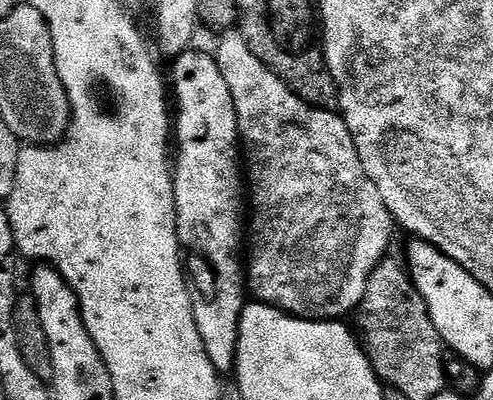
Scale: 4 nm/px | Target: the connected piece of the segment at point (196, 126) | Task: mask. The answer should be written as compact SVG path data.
M191 50L173 57L172 64L174 64L174 88L172 84L172 92L178 95L178 164L173 165L172 175L174 178L174 213L176 214L176 226L178 227L178 242L184 253L184 271L188 281L188 287L190 289L190 301L192 302L192 310L194 311L194 321L196 322L196 330L200 334L200 342L204 342L204 350L208 354L208 358L212 358L212 366L220 374L226 374L226 372L233 373L236 368L236 361L238 359L238 327L240 326L240 318L242 317L242 310L248 303L248 276L244 271L244 264L238 261L238 251L243 251L244 248L244 220L242 224L242 208L244 212L244 172L240 167L240 137L238 135L238 119L236 118L236 106L232 102L232 90L228 90L228 82L224 82L224 74L220 74L220 66L217 59L213 55L210 56L206 52L197 52L197 50Z

